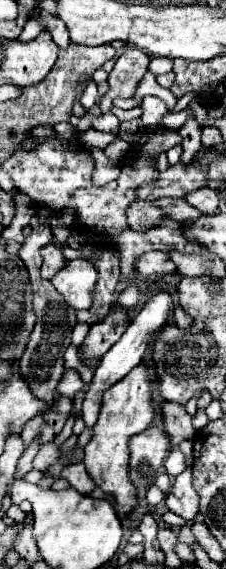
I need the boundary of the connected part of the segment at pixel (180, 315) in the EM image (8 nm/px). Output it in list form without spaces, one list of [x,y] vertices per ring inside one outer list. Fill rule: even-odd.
[[[175,301],[175,309],[173,309],[173,315],[176,321],[176,325],[181,328],[181,329],[187,329],[191,327],[193,320],[192,318],[185,313],[182,309],[181,306],[177,301]]]

